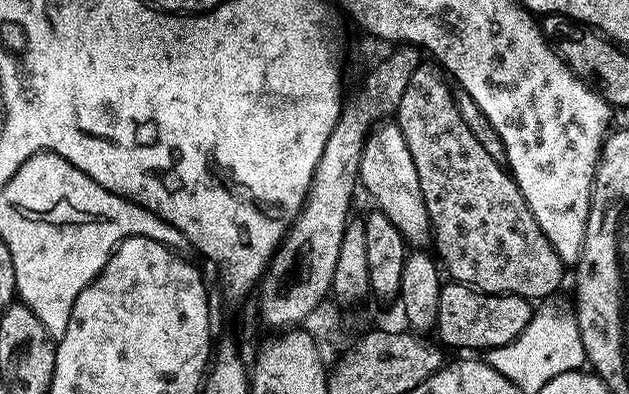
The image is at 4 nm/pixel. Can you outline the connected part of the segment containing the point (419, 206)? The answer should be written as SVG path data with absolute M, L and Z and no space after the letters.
M384 122L372 129L364 144L360 158L358 184L376 199L375 207L404 235L412 246L424 246L432 240L432 223L422 198L422 182L418 182L418 170L414 158L410 158L410 146L402 138L402 130L395 122Z

